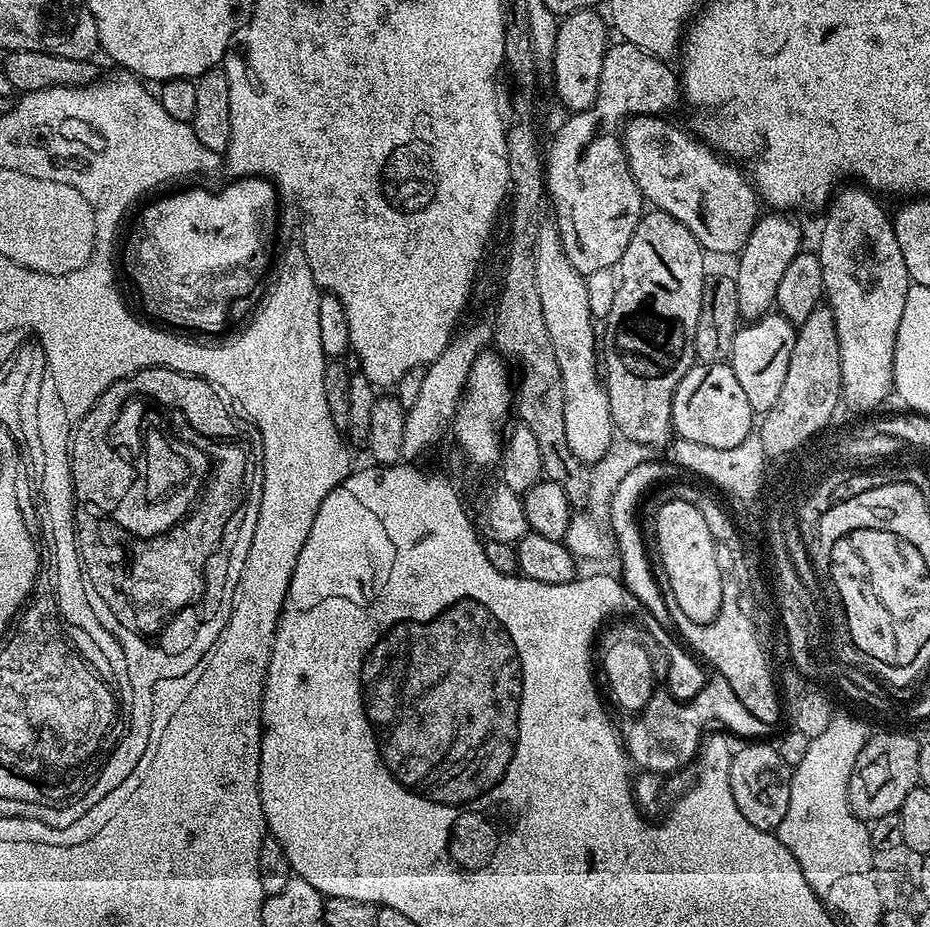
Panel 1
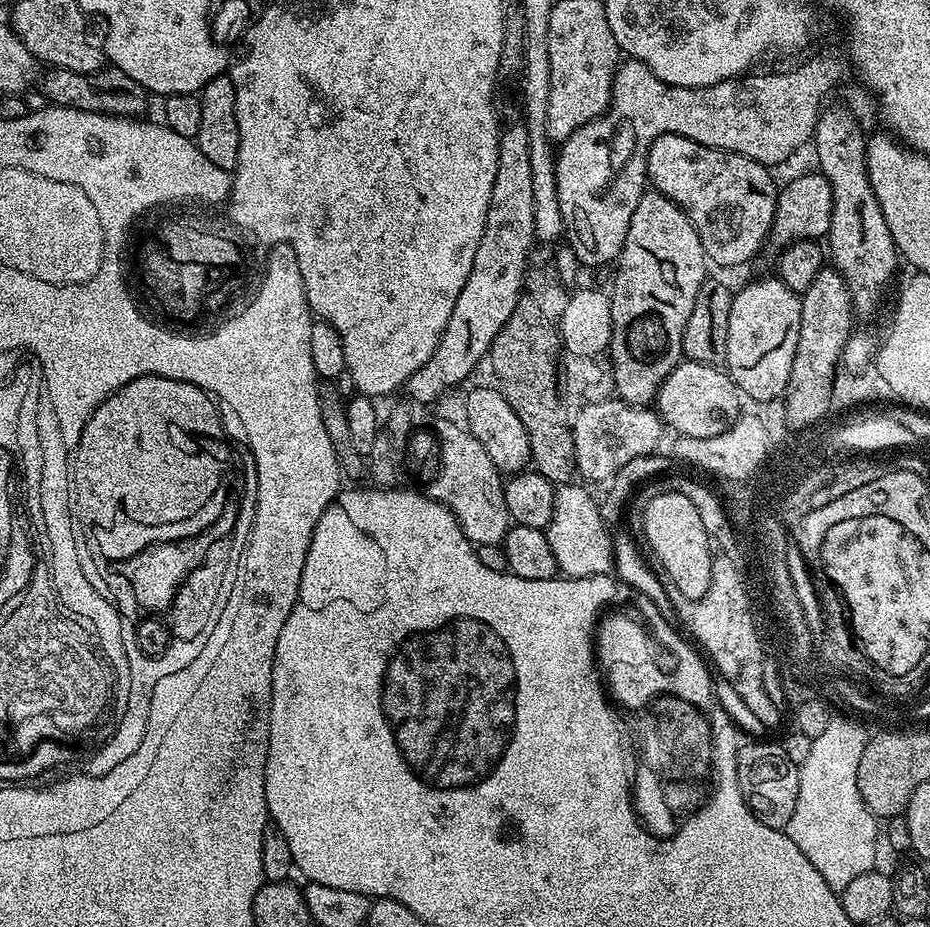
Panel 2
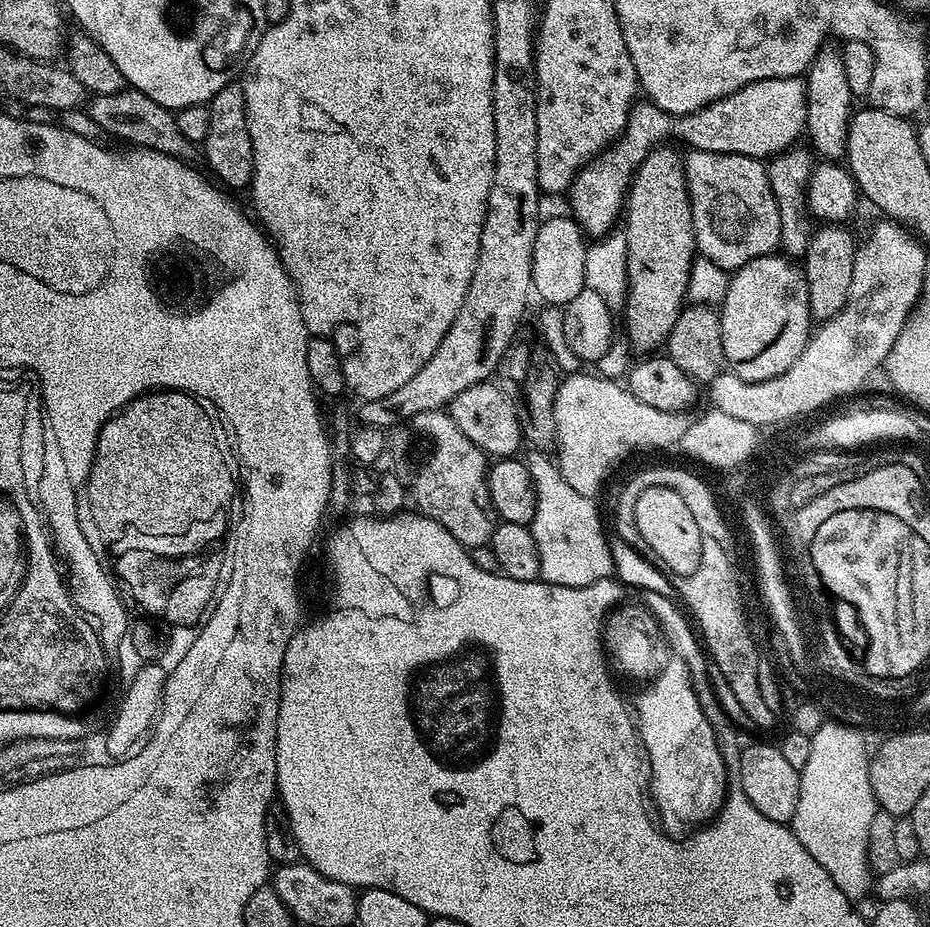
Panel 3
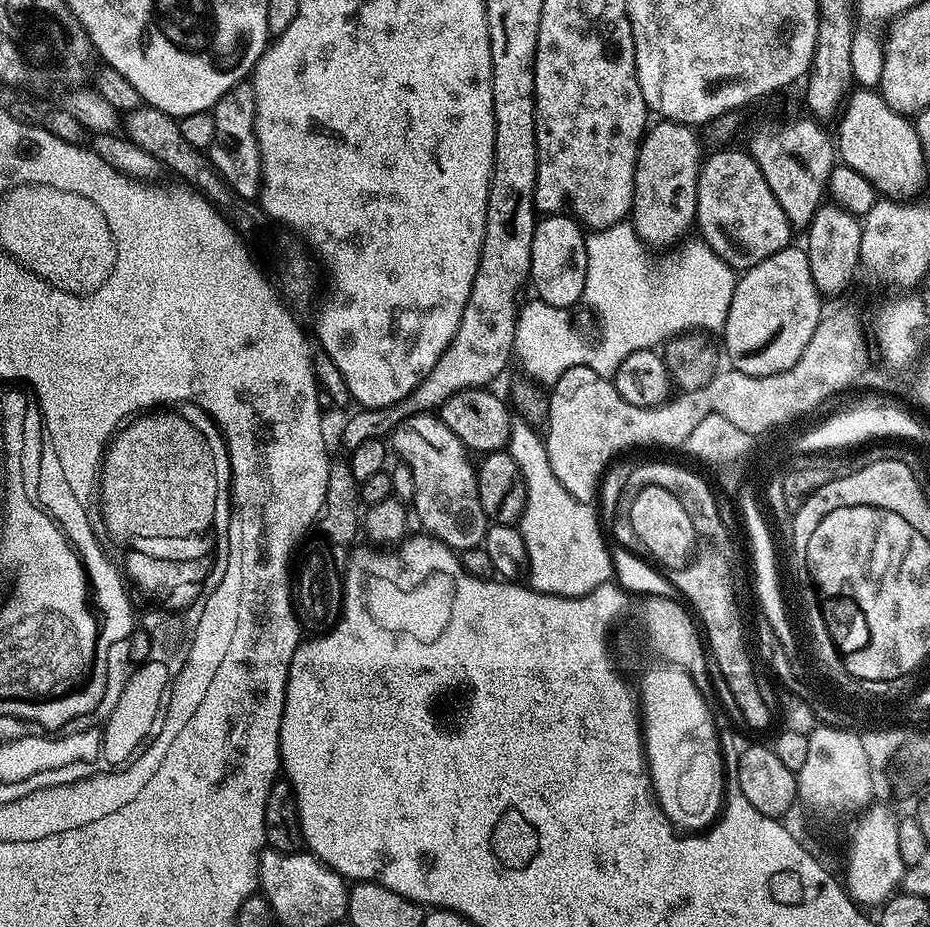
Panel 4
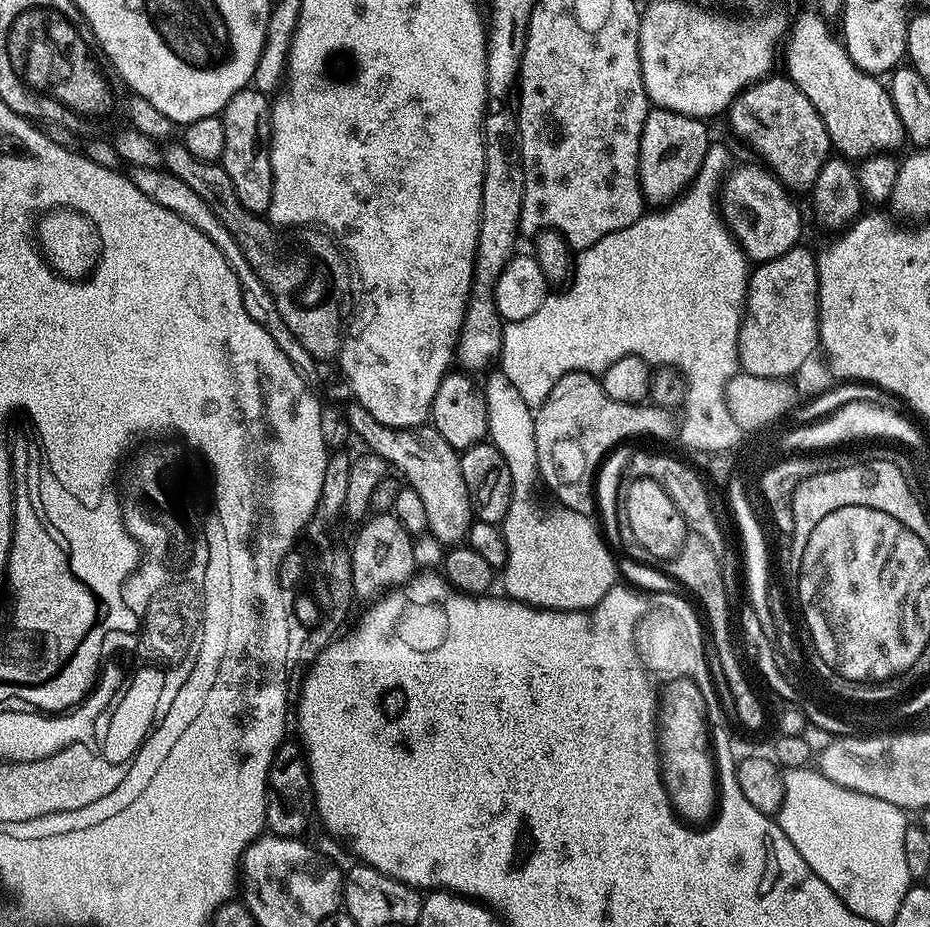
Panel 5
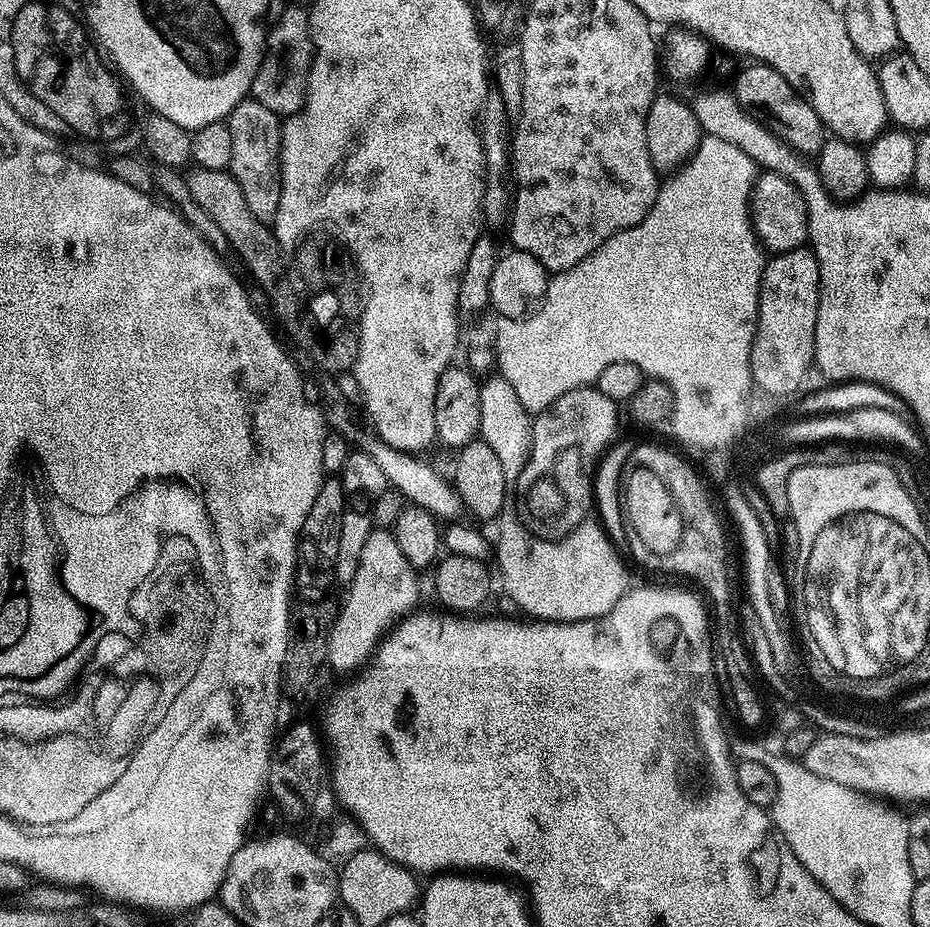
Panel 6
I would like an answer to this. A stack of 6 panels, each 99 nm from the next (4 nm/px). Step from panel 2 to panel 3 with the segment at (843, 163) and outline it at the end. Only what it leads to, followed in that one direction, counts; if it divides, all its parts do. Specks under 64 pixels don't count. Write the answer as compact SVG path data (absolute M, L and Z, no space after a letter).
M825 42L822 47L816 52L816 58L806 73L806 129L807 139L812 139L812 144L821 152L821 157L827 158L832 162L840 162L845 159L848 151L848 132L851 130L851 122L854 115L854 97L850 90L850 82L846 78L846 66L844 58L839 47L836 48L832 42Z

